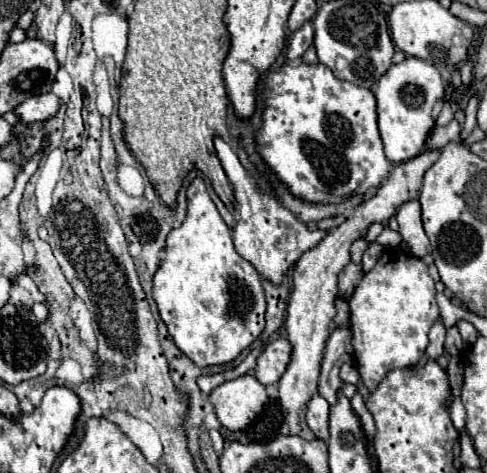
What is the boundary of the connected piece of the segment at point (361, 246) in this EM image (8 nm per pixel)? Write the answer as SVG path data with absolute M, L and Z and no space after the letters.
M365 235L355 240L350 248L351 261L356 264L361 264L363 253L369 245L370 243L365 240Z

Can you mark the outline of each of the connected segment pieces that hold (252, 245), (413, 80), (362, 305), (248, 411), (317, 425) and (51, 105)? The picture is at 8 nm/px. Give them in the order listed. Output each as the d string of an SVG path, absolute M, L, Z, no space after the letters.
M221 136L213 138L217 156L223 164L223 170L227 172L231 184L233 184L233 194L235 194L235 226L233 226L233 242L235 242L235 250L249 260L257 272L265 278L269 278L273 284L279 284L283 274L289 272L289 268L299 260L299 256L311 248L315 248L325 232L321 230L309 230L307 226L299 226L299 220L285 210L271 194L263 194L257 180L253 178L253 174L241 164L233 144L225 142Z
M407 56L407 60L403 60L401 64L391 64L391 68L381 76L375 90L379 132L385 146L385 156L393 164L411 160L423 150L425 138L435 126L435 120L431 118L431 108L439 98L443 98L443 94L445 86L439 70L431 62L419 60L415 56Z
M387 248L377 264L363 276L351 300L353 358L363 384L373 392L383 376L393 368L415 366L427 348L427 334L439 318L435 302L435 282L427 274L427 264L399 248Z
M251 374L219 384L209 394L219 422L229 430L243 430L265 406L265 386Z
M315 394L309 404L307 404L307 426L313 430L313 434L319 440L327 440L329 436L329 428L327 428L327 420L329 420L329 402L323 400L323 396Z
M47 92L47 94L39 94L39 96L29 96L13 112L25 124L29 124L29 122L43 122L43 120L49 120L51 116L57 114L59 104L61 104L61 100L55 94Z

